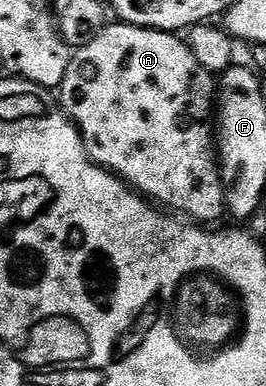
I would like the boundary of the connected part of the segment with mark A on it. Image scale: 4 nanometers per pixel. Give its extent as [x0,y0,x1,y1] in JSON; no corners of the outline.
[57,21,225,225]

